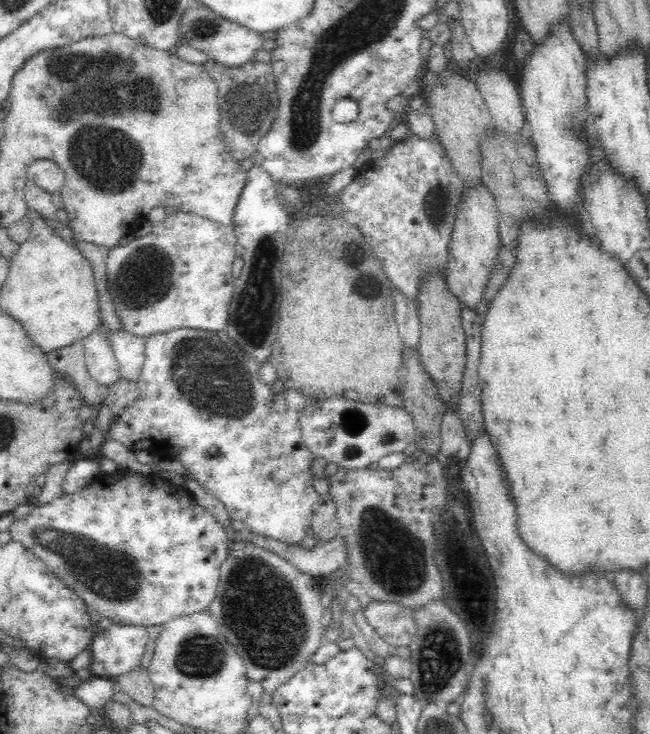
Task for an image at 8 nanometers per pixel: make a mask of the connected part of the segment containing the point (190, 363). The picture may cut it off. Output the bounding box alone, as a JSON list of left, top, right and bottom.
[106,328,320,545]

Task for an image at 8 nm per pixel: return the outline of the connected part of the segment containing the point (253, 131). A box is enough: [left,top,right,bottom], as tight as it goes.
[204,58,279,160]

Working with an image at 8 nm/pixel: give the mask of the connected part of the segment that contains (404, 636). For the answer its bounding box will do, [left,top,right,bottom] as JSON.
[363,599,416,649]

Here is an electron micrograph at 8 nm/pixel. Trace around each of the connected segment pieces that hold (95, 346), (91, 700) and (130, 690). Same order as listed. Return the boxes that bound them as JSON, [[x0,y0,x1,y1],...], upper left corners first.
[[82,328,121,386],[68,676,114,713],[114,665,154,707]]

